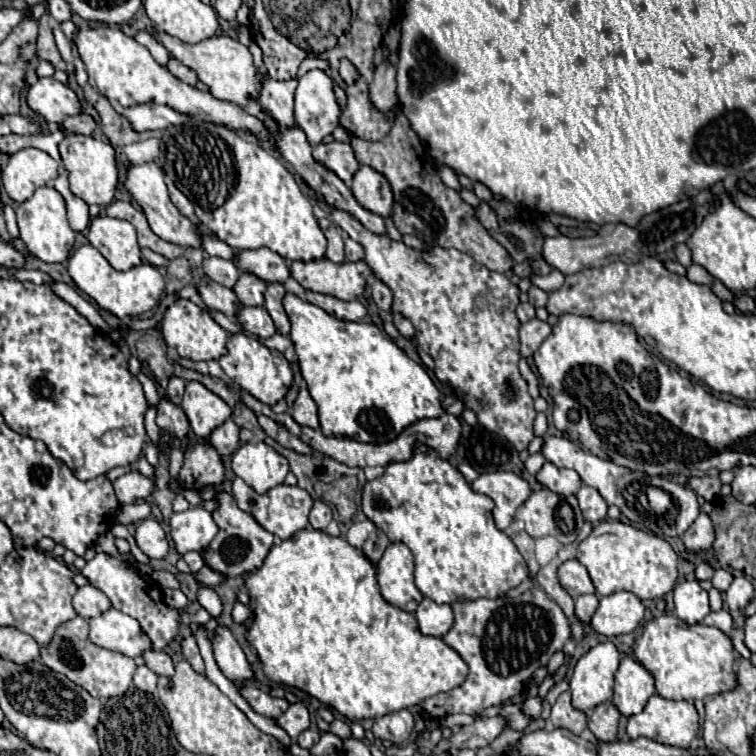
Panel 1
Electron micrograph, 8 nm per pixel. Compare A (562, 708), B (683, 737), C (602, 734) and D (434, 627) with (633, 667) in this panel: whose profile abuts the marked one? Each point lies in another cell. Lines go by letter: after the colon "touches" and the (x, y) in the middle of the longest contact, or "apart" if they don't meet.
A: apart
B: touches (643, 707)
C: touches (616, 708)
D: apart

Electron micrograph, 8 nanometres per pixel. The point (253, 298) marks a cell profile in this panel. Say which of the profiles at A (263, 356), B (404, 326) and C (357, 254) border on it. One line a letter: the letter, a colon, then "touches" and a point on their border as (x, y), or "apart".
A: apart
B: apart
C: apart

